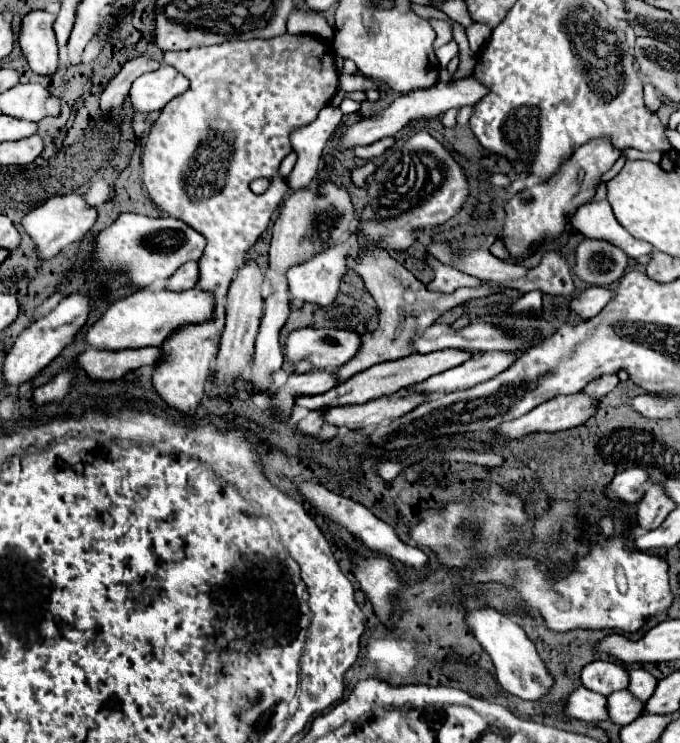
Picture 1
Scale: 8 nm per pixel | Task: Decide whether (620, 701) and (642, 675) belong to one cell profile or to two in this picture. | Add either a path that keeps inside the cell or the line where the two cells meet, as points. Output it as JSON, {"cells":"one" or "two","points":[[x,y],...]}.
{"cells":"two","points":[[627,689],[635,698],[639,699],[639,702],[644,703]]}

